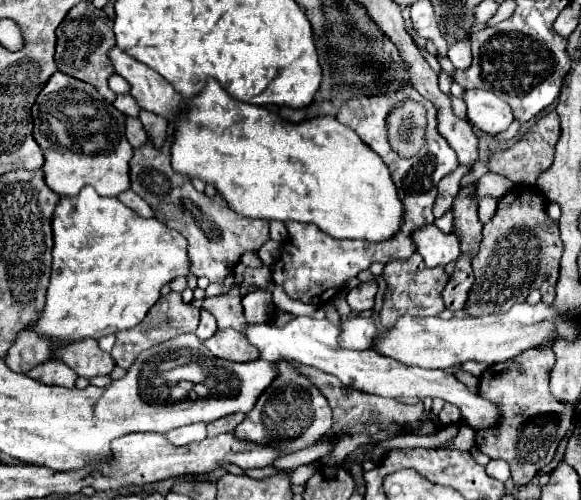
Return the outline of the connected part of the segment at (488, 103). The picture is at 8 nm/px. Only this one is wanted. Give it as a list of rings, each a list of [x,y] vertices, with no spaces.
[[[485,89],[465,91],[463,101],[467,105],[469,121],[485,133],[493,133],[493,135],[501,133],[513,121],[511,107],[499,97],[495,97],[495,93],[491,91],[485,91]]]

